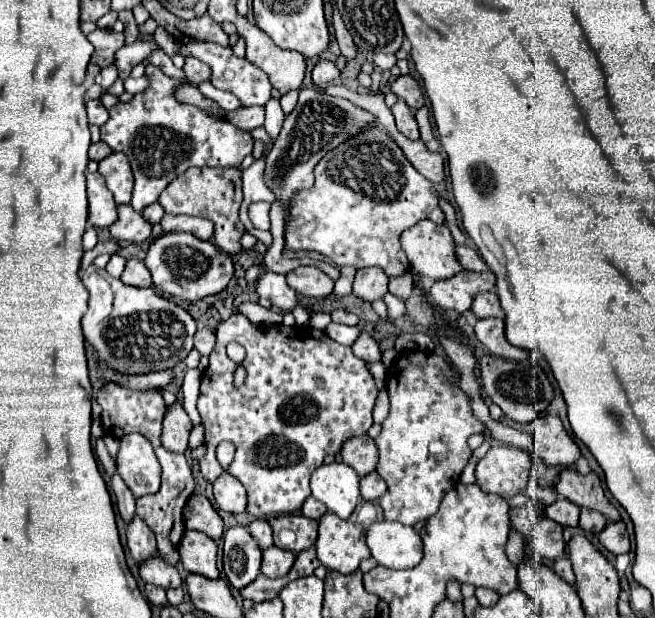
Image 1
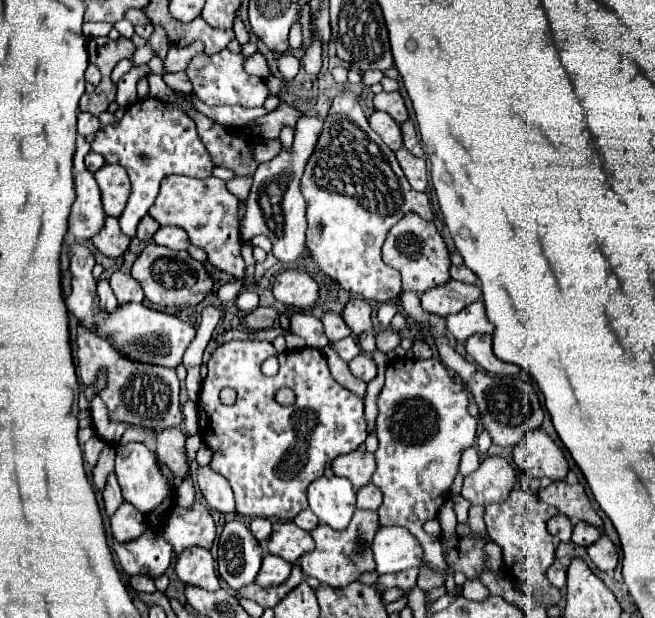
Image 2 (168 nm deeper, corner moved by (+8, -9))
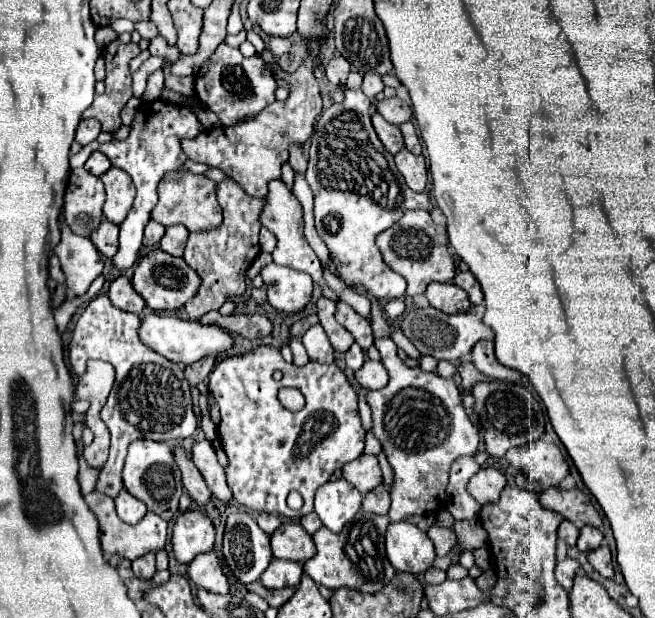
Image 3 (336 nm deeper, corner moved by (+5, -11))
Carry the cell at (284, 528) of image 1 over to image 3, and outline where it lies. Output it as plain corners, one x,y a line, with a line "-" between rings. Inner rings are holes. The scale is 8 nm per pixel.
282,523
270,537
276,559
306,563
316,555
312,537
300,527
300,523

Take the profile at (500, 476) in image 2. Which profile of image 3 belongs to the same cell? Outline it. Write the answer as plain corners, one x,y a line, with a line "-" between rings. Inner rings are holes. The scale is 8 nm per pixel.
482,467
478,473
474,473
466,485
468,493
480,503
496,503
500,499
500,493
506,485
504,475
494,467

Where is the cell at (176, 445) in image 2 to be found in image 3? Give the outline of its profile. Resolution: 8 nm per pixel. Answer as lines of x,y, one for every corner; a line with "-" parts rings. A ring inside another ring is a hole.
176,447
176,449
174,449
174,455
176,455
176,463
178,463
180,471
182,471
182,483
184,483
184,487
188,489
190,497
192,497
198,505
206,505
206,503
210,501
212,493
210,493
206,481
202,479
200,471
198,471
196,465
186,457
186,451
184,451
182,447

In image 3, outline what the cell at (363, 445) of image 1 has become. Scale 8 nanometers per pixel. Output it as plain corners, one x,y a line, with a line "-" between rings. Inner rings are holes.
360,455
358,459
346,463
342,469
342,475
362,495
366,495
376,485
382,483
382,471
380,471
378,459
374,455

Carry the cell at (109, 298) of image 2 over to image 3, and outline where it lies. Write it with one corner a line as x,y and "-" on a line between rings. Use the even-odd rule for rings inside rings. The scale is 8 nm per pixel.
98,295
96,299
88,303
84,313
80,315
72,341
68,345
68,361
76,375
84,373
86,361
90,359
108,361
116,369
114,389
110,391
110,397
100,411
100,417
112,435
110,457
106,465
102,467
102,471
98,473
98,481
96,481
96,491
112,499
124,487
122,467
124,467
126,449
132,441
136,439
152,439
152,441
186,439
198,427
198,419
192,411
190,385
182,369
176,363
154,353
150,347
146,347
140,341
138,337
140,323
142,323
140,315
128,315
124,311
116,311
108,295

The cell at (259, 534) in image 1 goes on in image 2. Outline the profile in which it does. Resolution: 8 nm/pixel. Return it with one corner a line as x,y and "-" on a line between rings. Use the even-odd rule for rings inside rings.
253,519
251,525
249,525
249,529
251,529
251,533
255,535
257,541
263,541
271,533
271,521
269,519

